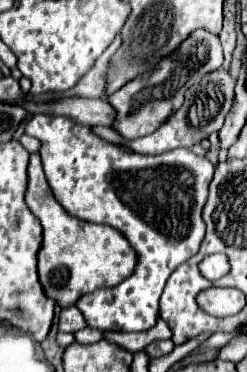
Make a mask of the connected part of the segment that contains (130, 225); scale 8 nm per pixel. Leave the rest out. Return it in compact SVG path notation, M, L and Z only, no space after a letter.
M33 114L25 122L25 134L41 140L39 152L43 158L43 170L45 170L47 182L57 202L71 216L79 220L87 220L95 224L109 224L121 230L139 254L135 272L127 280L123 280L115 288L101 288L91 294L85 294L77 302L77 308L83 312L87 324L103 332L107 330L121 330L121 332L149 330L157 322L159 296L165 288L167 278L177 266L181 266L193 254L197 254L201 246L201 240L205 236L205 222L201 218L201 210L207 200L207 186L213 178L215 166L207 158L195 156L191 150L173 150L173 152L165 152L159 156L135 154L131 150L123 150L115 144L105 142L91 130L91 126L77 124L65 116Z

